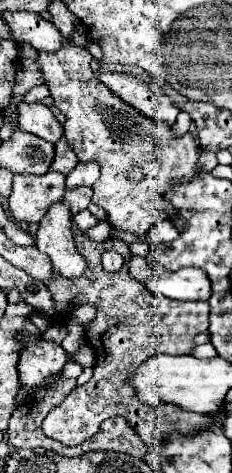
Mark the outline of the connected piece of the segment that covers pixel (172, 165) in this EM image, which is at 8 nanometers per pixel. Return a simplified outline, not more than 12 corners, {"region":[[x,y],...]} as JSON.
{"region":[[66,43],[40,53],[92,201],[142,237],[200,173],[188,131],[124,103]]}

